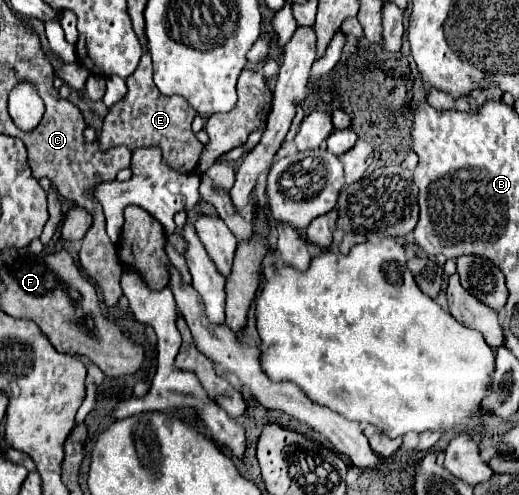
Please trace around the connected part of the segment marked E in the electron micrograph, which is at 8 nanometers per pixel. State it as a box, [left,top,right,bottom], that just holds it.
[99,52,203,174]

